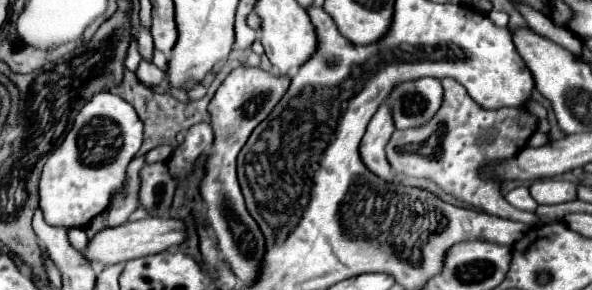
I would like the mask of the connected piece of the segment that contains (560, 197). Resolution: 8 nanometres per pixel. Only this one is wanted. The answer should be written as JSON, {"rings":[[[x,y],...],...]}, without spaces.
{"rings":[[[539,179],[531,187],[529,193],[538,205],[553,205],[565,203],[575,199],[575,187],[571,182],[557,181],[557,179]]]}

